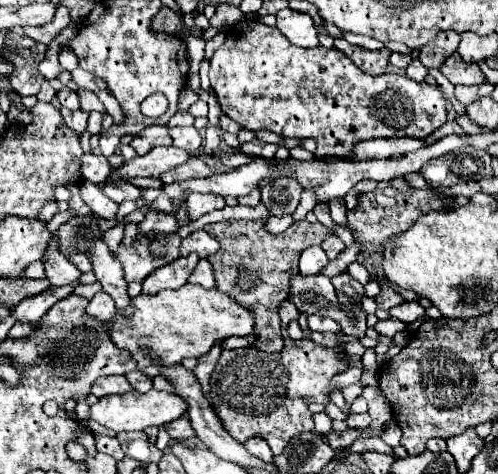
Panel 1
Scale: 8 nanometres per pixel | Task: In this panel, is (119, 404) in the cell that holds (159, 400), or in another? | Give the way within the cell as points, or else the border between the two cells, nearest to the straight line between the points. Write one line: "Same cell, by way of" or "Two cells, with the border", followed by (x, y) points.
Same cell, by way of (138, 410)

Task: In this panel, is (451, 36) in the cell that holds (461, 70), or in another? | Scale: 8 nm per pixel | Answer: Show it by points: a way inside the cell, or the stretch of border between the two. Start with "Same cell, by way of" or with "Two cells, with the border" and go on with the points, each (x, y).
Two cells, with the border (440, 70), (440, 68), (443, 66), (444, 60), (447, 60), (448, 56), (451, 56), (456, 50), (458, 50)

